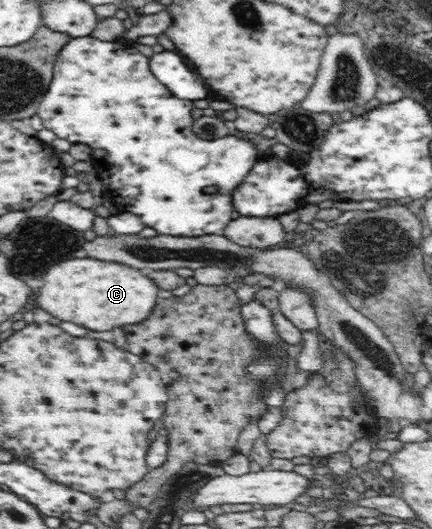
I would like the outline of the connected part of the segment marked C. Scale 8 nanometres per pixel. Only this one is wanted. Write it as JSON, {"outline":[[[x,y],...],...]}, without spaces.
{"outline":[[[71,259],[53,265],[43,275],[43,287],[37,293],[37,305],[61,321],[71,321],[89,329],[107,331],[117,325],[142,322],[150,317],[159,300],[158,285],[133,267],[97,259]]]}

